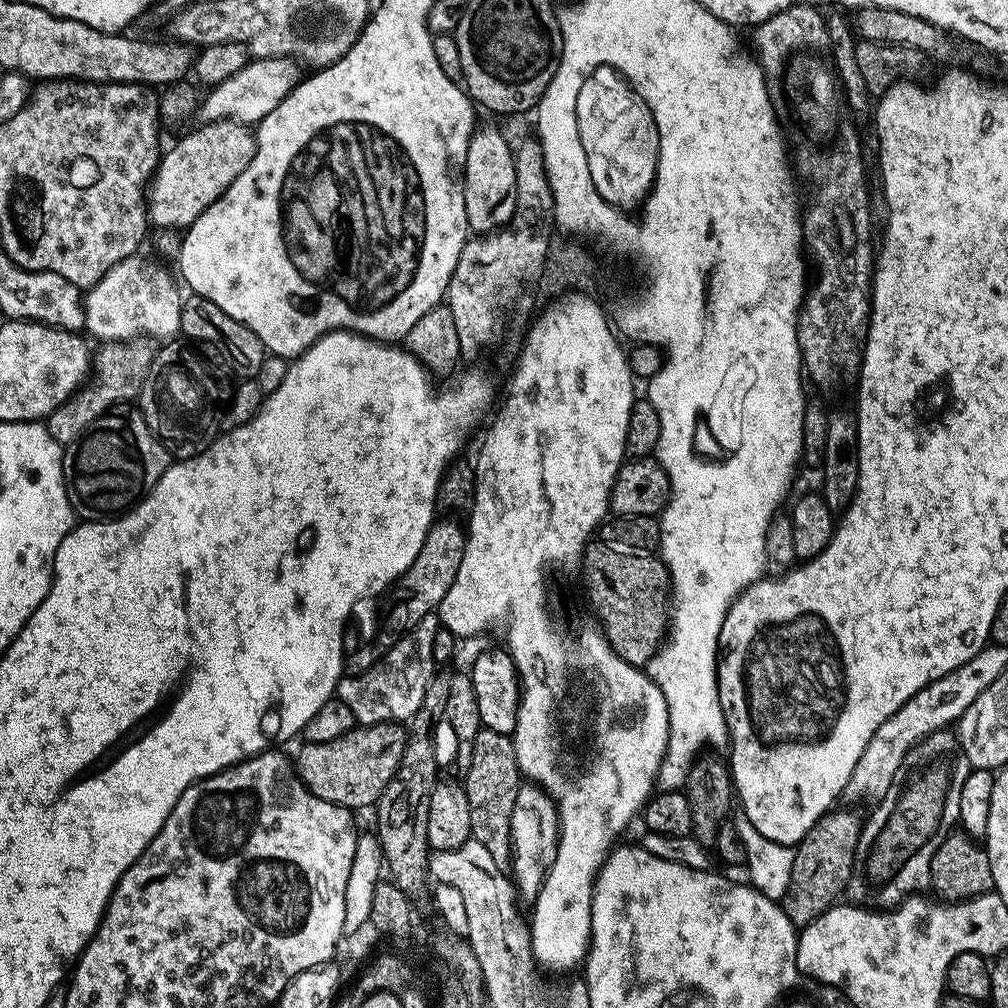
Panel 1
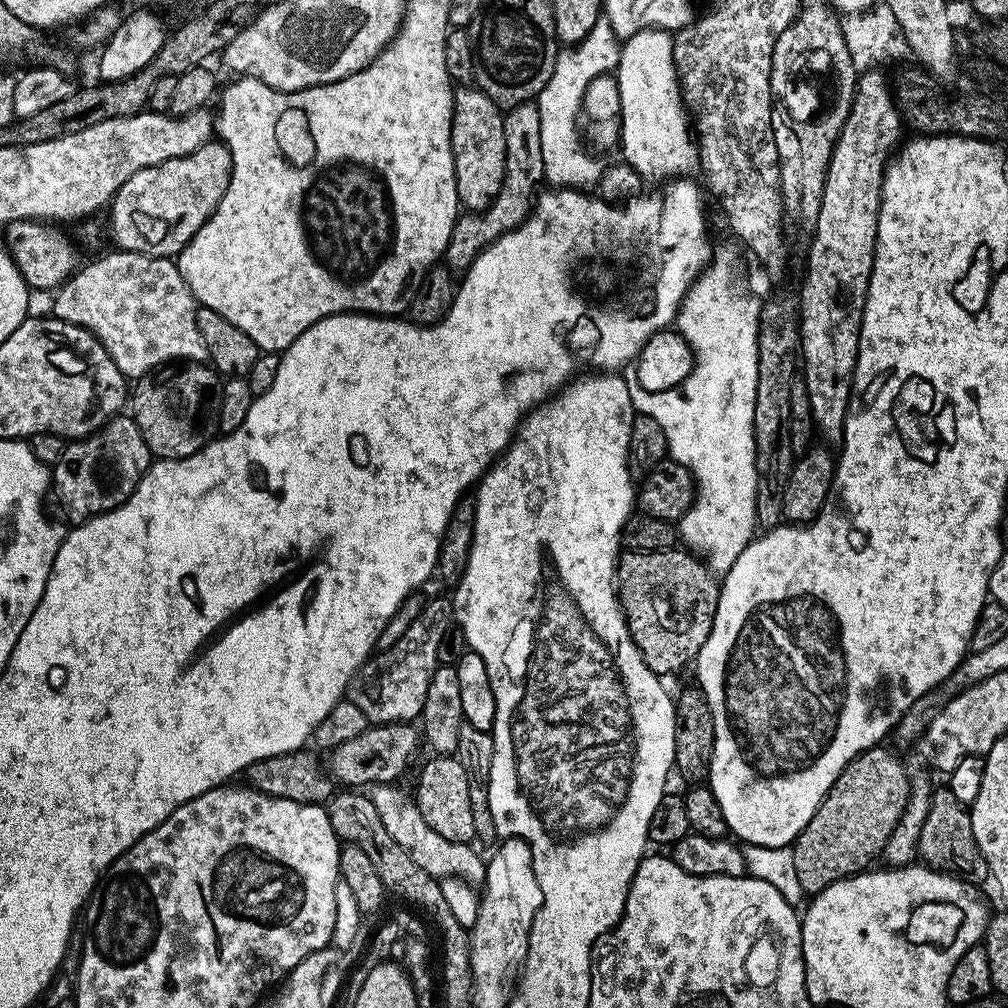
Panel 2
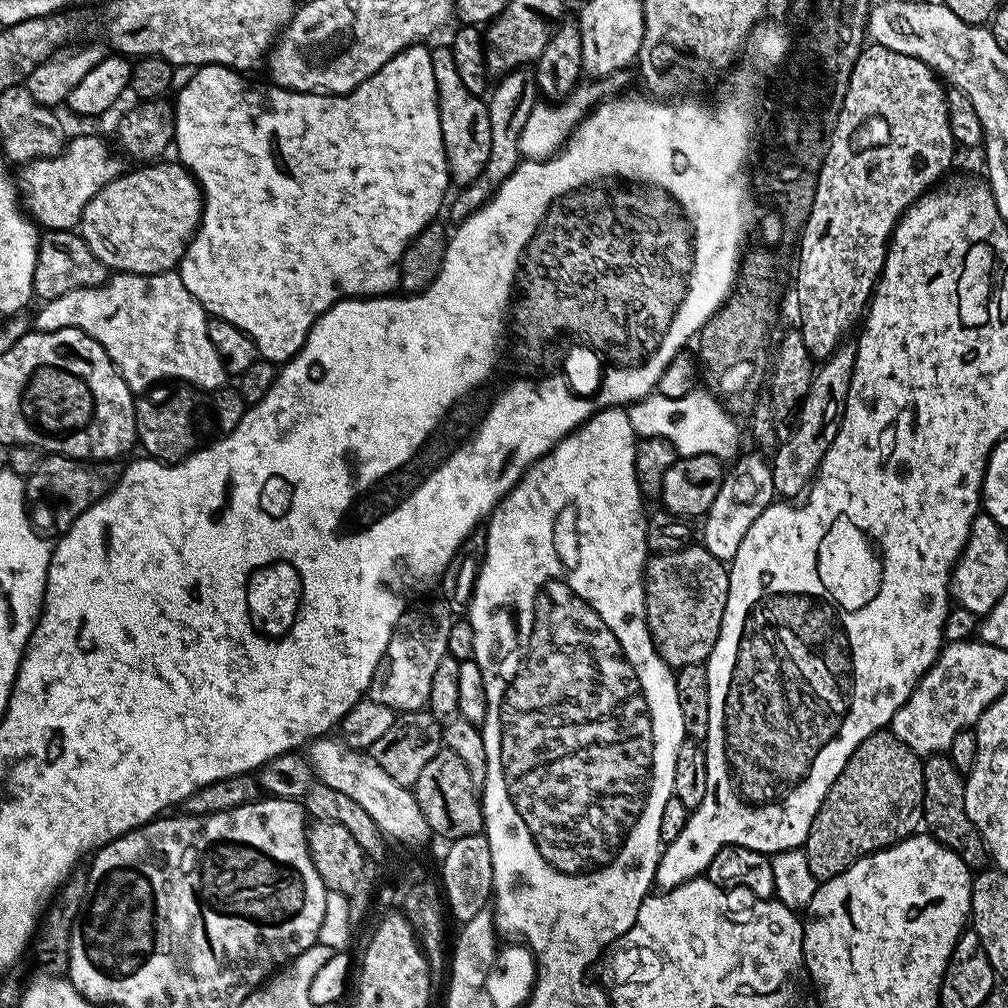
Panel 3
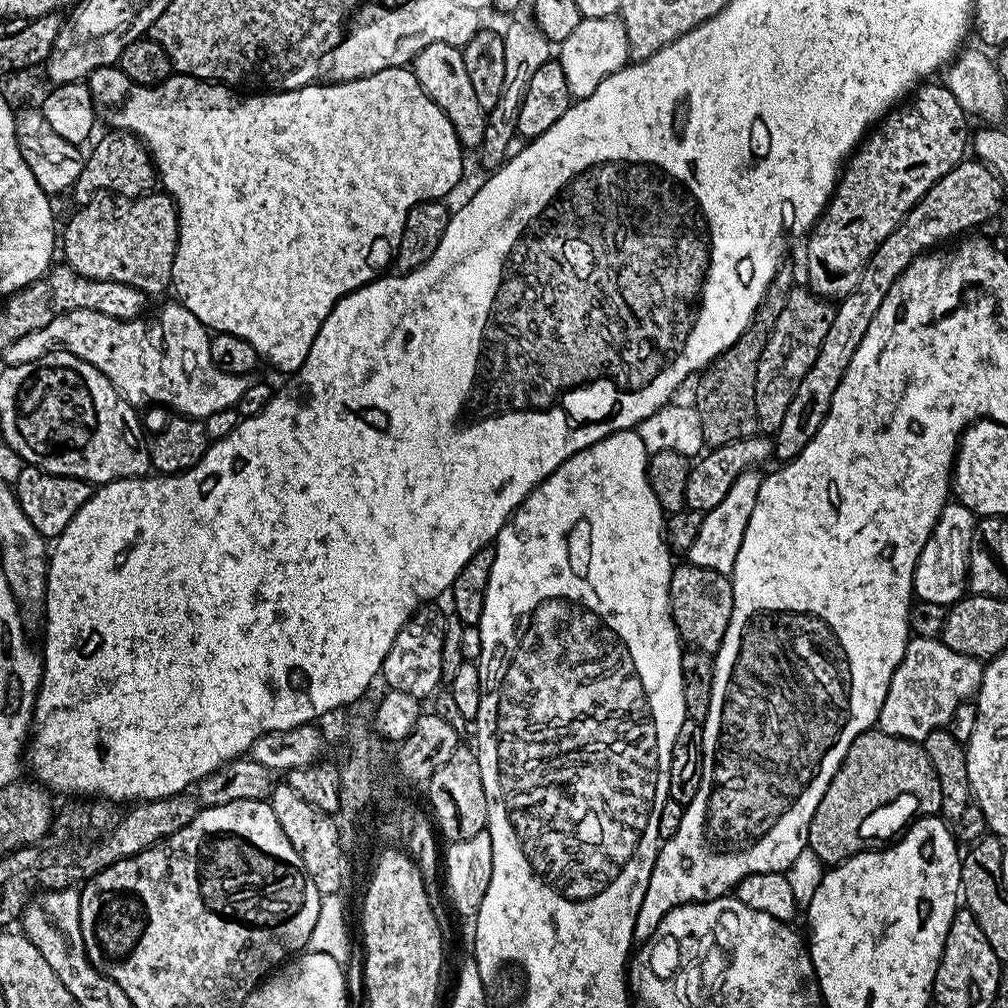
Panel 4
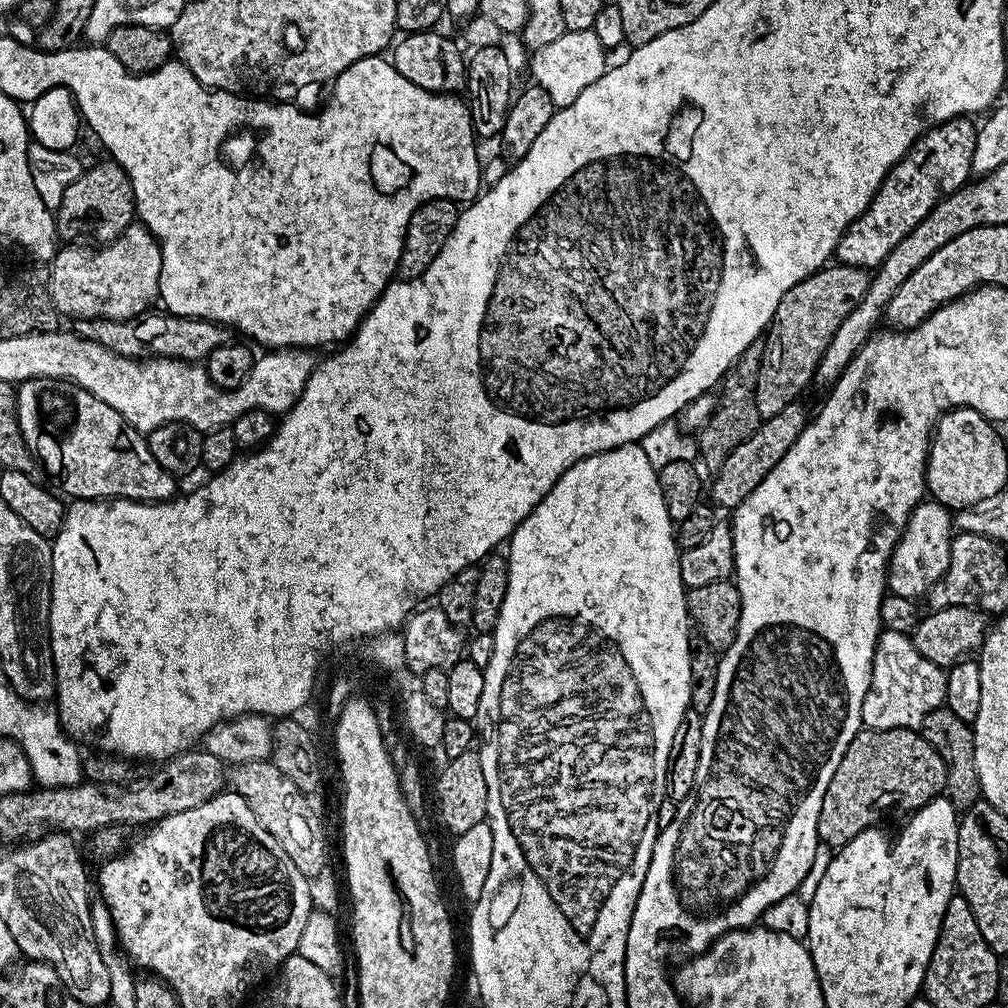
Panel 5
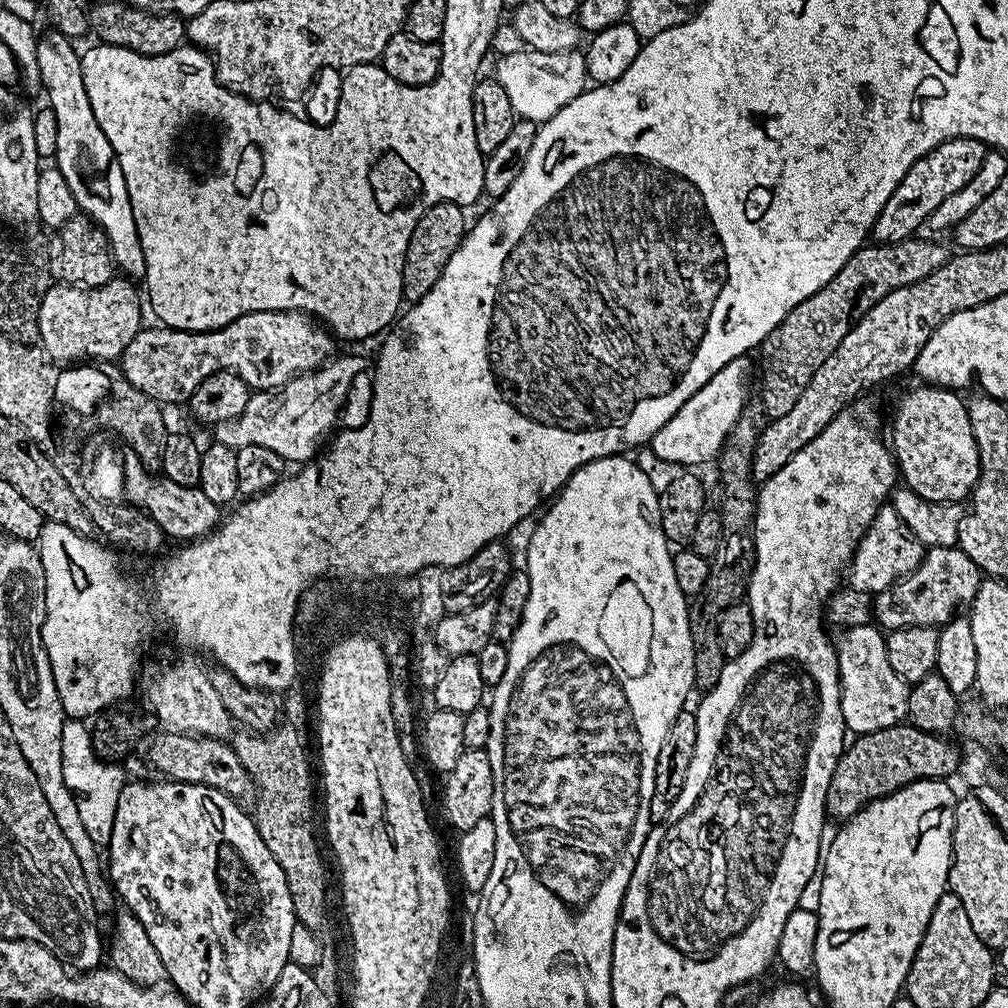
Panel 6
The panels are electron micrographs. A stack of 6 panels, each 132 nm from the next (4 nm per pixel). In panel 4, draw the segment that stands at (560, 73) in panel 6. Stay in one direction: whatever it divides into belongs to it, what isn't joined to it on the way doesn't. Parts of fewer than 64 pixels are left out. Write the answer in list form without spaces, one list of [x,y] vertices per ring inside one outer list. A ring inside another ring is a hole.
[[[616,16],[581,19],[580,24],[574,26],[574,34],[570,34],[570,38],[559,44],[558,59],[562,66],[562,74],[566,74],[572,97],[581,100],[594,94],[594,90],[598,90],[598,82],[610,78],[610,74],[629,63],[624,24]]]

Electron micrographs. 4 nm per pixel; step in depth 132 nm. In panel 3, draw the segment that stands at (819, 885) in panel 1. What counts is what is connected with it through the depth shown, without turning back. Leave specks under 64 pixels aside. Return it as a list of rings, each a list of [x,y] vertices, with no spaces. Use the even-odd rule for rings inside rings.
[[[891,730],[870,734],[850,754],[846,766],[834,778],[818,814],[808,831],[808,839],[802,847],[810,874],[823,882],[842,874],[854,862],[872,852],[881,852],[900,840],[907,840],[921,827],[924,818],[924,760],[906,742],[897,738]]]

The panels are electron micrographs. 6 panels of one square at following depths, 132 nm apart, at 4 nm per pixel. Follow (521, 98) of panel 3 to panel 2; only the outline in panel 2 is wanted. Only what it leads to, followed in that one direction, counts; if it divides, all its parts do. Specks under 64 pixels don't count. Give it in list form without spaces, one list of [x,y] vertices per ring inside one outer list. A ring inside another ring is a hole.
[[[529,102],[507,109],[504,112],[504,133],[506,134],[506,166],[494,202],[490,202],[490,206],[486,206],[481,212],[465,211],[457,215],[456,225],[450,234],[450,242],[448,249],[444,251],[443,259],[453,273],[467,272],[468,267],[483,248],[493,244],[502,234],[514,231],[531,212],[534,197],[541,187],[539,184],[545,183],[539,103]]]

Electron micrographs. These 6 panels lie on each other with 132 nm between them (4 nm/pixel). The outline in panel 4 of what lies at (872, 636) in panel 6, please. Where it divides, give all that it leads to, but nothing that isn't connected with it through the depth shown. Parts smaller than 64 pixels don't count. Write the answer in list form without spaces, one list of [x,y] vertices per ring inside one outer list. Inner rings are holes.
[[[912,636],[906,646],[906,654],[902,662],[894,670],[894,678],[890,678],[890,686],[886,690],[886,702],[882,702],[879,731],[901,736],[907,740],[923,742],[935,728],[947,728],[954,718],[954,710],[960,704],[969,703],[980,691],[980,683],[984,677],[984,664],[973,656],[958,654],[944,644],[943,639],[931,640],[921,636]]]

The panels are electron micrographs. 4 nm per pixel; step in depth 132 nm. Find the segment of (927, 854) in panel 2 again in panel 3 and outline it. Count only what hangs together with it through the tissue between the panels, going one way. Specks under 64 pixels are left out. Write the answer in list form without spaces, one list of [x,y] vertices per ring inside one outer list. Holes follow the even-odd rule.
[[[946,754],[929,756],[924,760],[924,818],[922,824],[942,846],[954,850],[954,854],[958,854],[958,858],[962,858],[962,862],[967,868],[980,870],[989,863],[990,857],[982,834],[976,829],[974,822],[970,822],[970,814],[966,814],[965,779],[965,773],[959,772],[952,759]]]

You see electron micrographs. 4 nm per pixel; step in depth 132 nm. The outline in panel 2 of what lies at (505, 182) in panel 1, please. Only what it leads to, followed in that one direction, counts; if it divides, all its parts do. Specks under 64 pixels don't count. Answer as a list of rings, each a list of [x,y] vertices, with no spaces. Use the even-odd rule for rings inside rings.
[[[460,86],[452,98],[452,153],[454,178],[461,205],[469,212],[481,212],[500,189],[506,166],[504,112],[485,92],[475,86]]]

